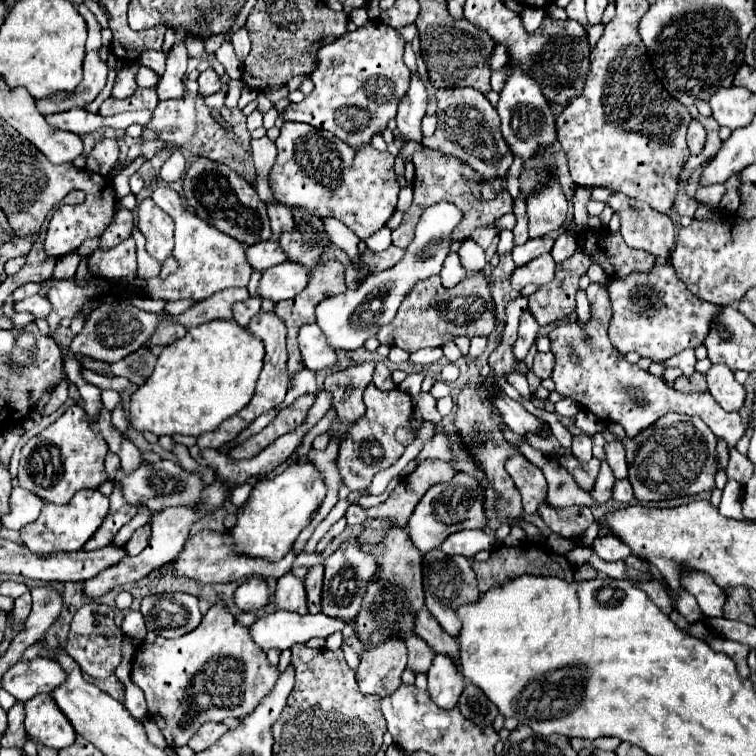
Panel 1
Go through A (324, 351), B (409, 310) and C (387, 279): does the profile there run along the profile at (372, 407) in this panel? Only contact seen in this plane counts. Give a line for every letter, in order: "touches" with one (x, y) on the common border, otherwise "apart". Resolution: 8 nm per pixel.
A: apart
B: apart
C: apart

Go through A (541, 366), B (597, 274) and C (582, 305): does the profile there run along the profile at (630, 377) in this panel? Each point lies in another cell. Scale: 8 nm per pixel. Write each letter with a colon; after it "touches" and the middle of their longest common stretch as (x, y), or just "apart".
A: touches (553, 363)
B: touches (599, 285)
C: touches (590, 310)

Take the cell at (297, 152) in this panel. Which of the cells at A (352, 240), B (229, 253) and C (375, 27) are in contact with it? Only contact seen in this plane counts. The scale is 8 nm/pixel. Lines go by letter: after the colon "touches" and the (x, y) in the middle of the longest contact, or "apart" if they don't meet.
A: touches (345, 225)
B: apart
C: touches (328, 131)

